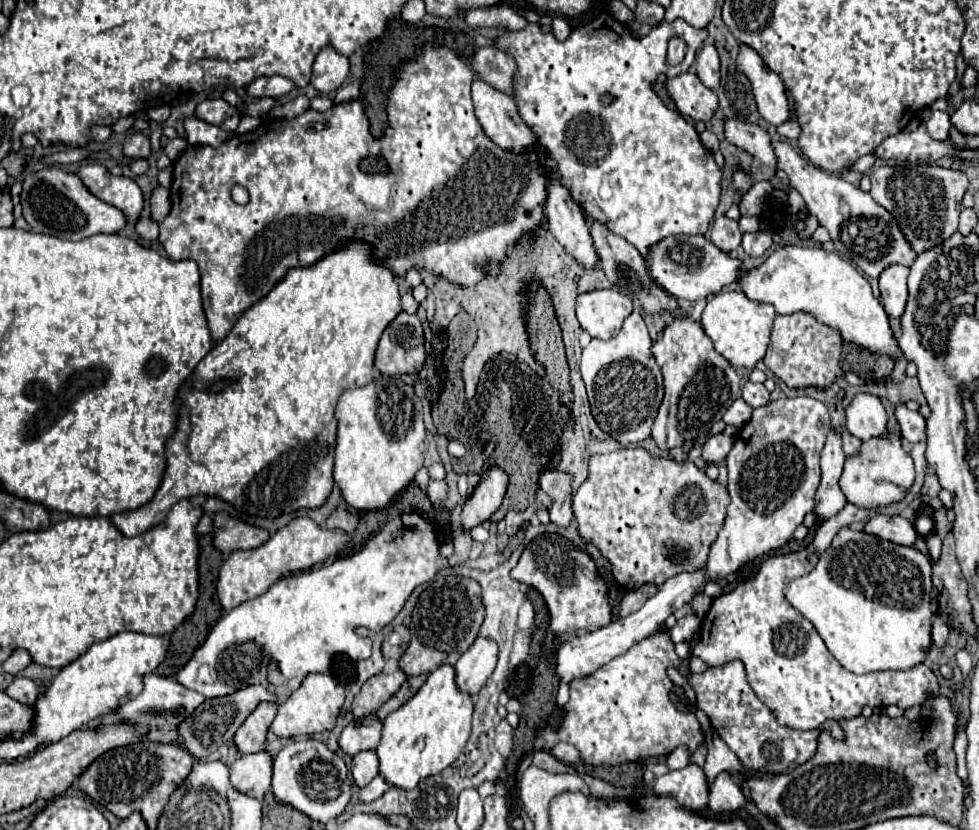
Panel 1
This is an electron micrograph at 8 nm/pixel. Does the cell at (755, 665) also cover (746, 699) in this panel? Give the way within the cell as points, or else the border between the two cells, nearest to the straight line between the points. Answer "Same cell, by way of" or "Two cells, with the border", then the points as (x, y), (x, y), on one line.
Two cells, with the border (708, 667), (725, 666), (736, 660), (742, 661), (752, 690), (772, 710), (776, 715), (776, 720), (782, 726), (789, 726), (798, 730), (820, 728)

